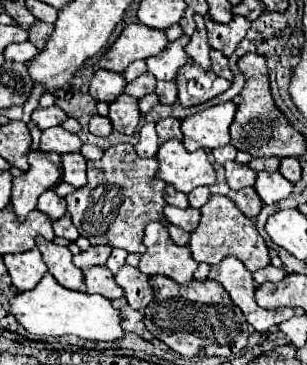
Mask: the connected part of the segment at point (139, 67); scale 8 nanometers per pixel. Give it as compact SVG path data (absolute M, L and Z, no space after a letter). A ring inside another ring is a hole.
M140 60L140 62L132 62L126 70L124 70L124 78L130 82L132 78L138 78L140 74L144 74L146 72L146 62L144 60Z

